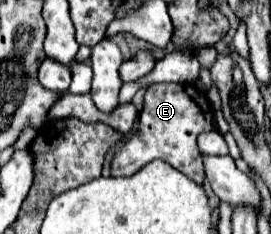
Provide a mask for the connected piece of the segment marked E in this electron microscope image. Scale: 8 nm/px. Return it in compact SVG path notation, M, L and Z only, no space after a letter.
M154 83L148 87L144 97L144 109L138 119L138 131L132 139L124 143L122 149L114 153L110 163L110 173L114 177L128 177L140 171L154 159L162 159L180 173L184 173L194 183L202 185L204 181L204 167L202 155L196 145L196 137L204 131L214 129L214 119L206 119L200 103L192 101L188 95L188 87L180 83Z

